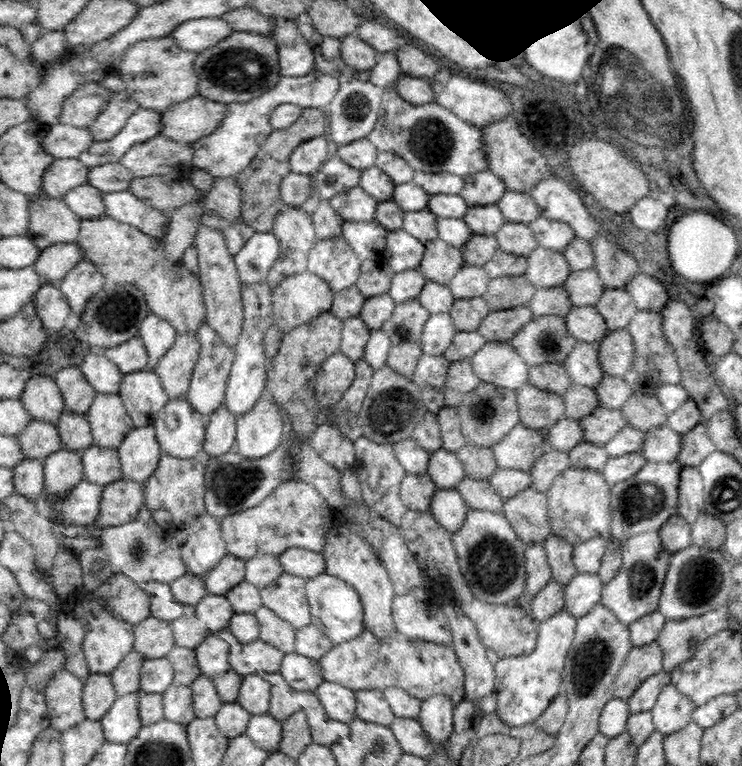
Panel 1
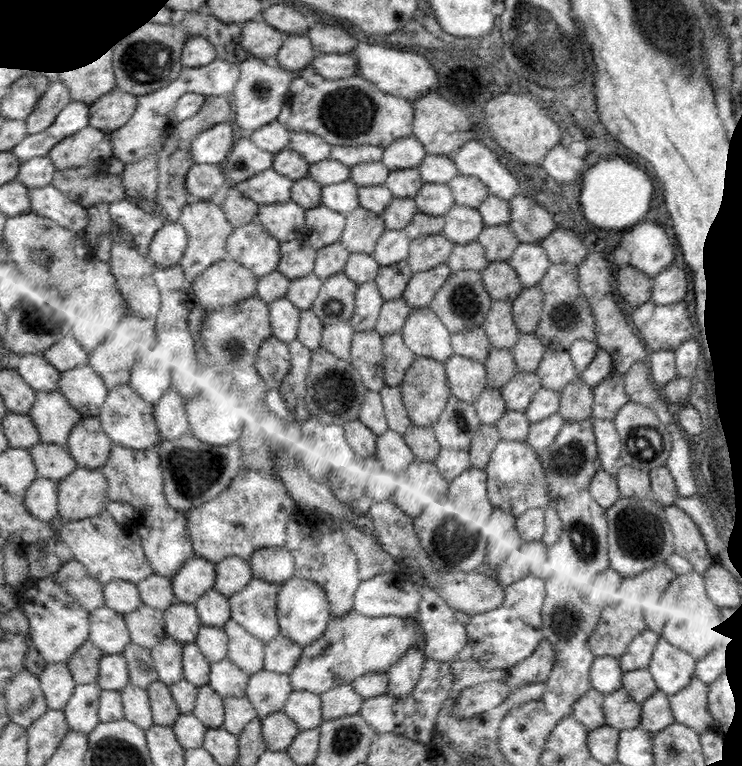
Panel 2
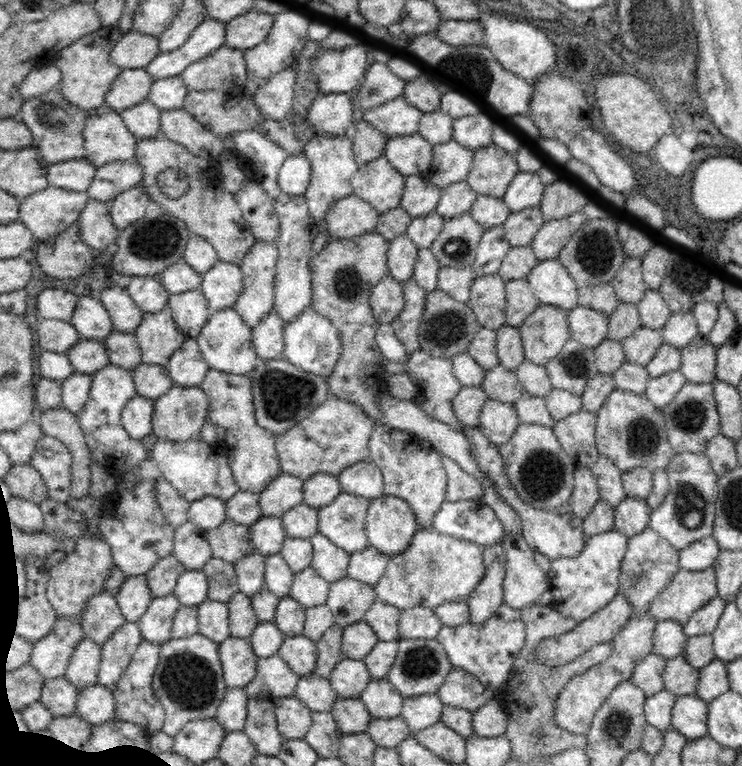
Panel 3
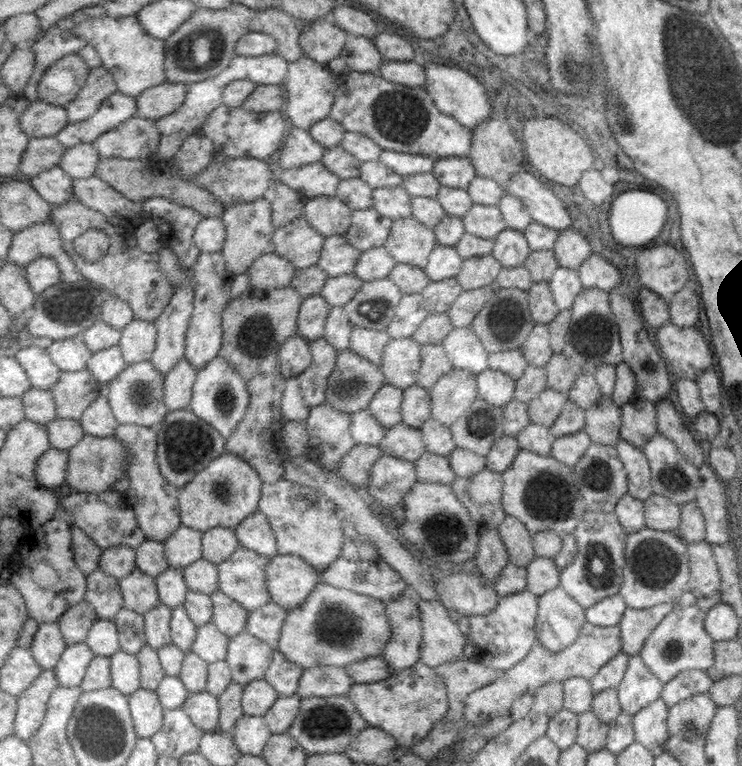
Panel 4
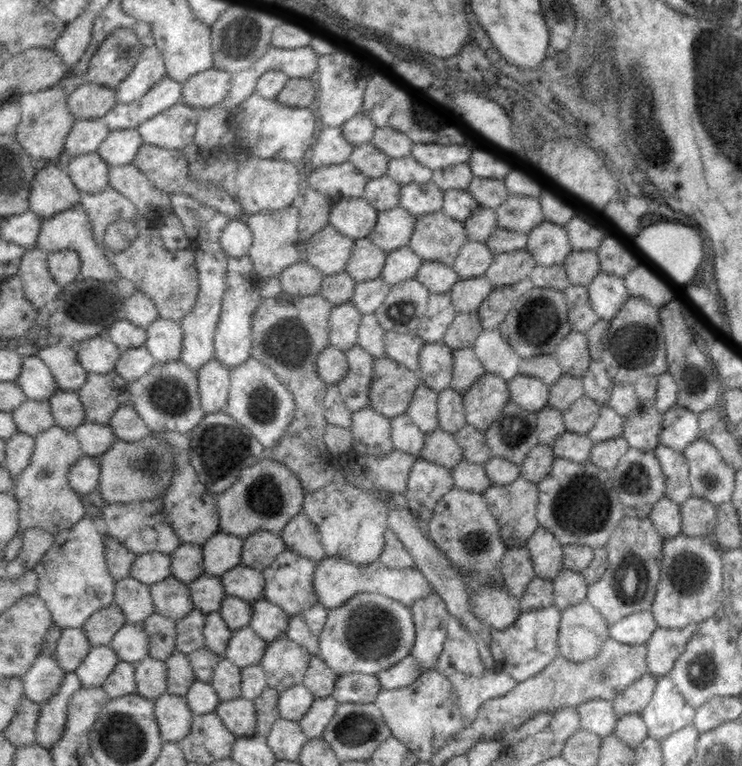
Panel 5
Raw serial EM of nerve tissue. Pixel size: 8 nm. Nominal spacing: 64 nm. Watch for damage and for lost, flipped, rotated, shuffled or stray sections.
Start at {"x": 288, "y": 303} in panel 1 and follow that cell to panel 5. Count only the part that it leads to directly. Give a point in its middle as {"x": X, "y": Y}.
{"x": 304, "y": 280}

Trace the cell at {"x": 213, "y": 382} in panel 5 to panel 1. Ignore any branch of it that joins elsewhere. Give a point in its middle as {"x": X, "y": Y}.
{"x": 222, "y": 437}

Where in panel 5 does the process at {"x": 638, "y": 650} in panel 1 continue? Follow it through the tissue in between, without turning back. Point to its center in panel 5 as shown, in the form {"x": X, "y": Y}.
{"x": 565, "y": 683}

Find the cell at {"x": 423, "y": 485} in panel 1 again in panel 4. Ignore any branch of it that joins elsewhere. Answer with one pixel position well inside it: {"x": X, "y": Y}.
{"x": 358, "y": 467}

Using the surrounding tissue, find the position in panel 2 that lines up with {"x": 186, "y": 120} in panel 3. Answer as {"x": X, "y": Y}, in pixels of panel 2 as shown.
{"x": 55, "y": 195}

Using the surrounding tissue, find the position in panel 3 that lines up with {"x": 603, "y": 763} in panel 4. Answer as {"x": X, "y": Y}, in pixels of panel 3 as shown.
{"x": 695, "y": 712}

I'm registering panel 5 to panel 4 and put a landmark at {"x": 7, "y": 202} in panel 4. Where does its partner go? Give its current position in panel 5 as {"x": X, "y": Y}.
{"x": 41, "y": 189}

